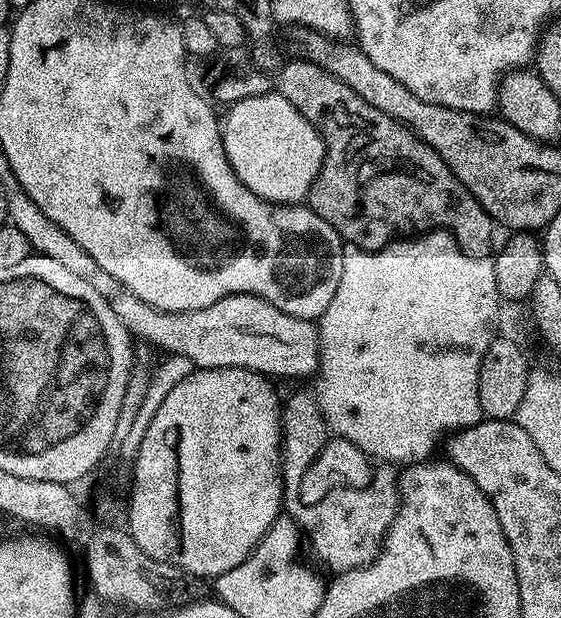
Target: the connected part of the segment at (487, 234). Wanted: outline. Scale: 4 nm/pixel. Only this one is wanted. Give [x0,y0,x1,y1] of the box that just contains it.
[278,59,494,259]

